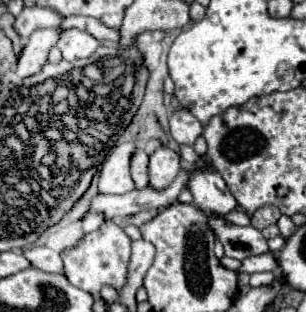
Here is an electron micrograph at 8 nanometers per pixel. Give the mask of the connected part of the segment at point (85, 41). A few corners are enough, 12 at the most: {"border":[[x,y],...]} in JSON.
{"border":[[82,30],[58,40],[64,60],[90,58],[100,42]]}

